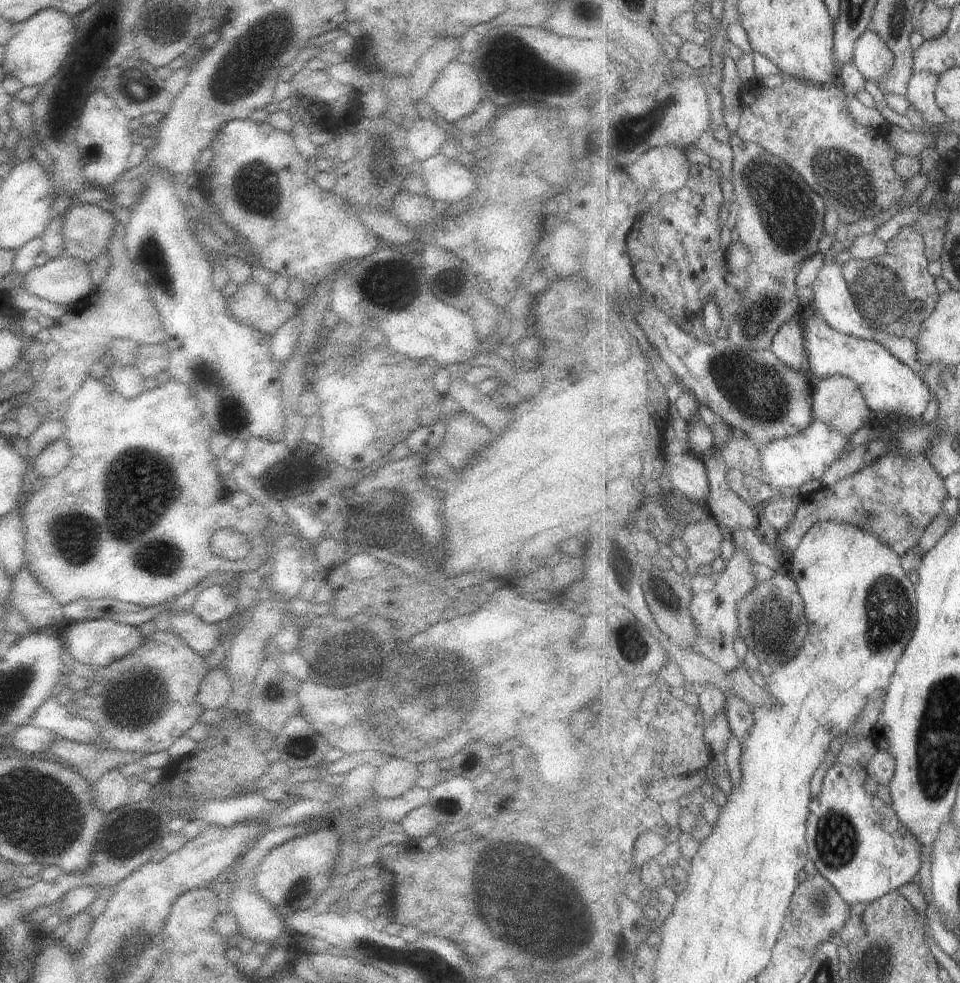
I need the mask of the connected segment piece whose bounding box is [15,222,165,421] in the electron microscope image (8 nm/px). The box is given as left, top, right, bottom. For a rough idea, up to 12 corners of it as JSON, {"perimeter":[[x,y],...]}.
{"perimeter":[[115,222],[111,266],[48,328],[57,352],[15,404],[65,416],[113,338],[165,338]]}

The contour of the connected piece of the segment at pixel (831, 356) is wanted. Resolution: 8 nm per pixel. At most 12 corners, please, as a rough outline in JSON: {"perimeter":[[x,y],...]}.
{"perimeter":[[810,309],[806,370],[861,386],[875,416],[920,419],[933,391],[883,344]]}

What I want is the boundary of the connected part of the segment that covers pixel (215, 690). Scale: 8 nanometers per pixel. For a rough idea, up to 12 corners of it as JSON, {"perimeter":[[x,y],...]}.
{"perimeter":[[214,666],[201,681],[195,700],[202,711],[223,709],[231,682]]}

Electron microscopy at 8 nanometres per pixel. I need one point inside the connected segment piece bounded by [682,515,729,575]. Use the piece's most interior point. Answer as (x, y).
(703, 540)

